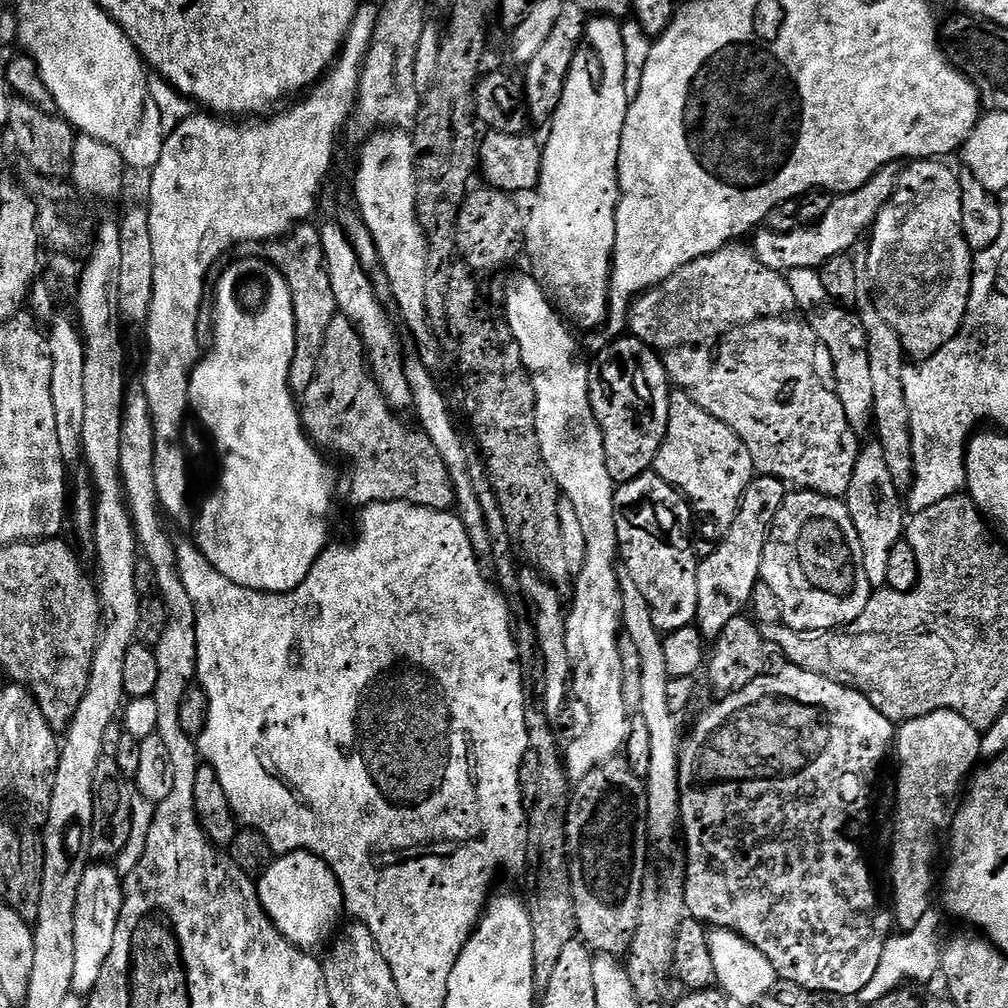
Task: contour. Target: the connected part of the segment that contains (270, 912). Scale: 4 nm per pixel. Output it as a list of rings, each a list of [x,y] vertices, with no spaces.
[[[299,851],[273,859],[272,865],[259,877],[258,887],[260,905],[276,929],[296,948],[323,949],[337,935],[340,916],[345,915],[344,895],[335,874],[319,856]]]

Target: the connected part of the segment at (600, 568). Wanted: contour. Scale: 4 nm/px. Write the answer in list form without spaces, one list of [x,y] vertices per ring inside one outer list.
[[[527,278],[520,280],[508,292],[508,312],[506,319],[514,338],[520,343],[522,362],[526,362],[526,370],[532,375],[534,394],[536,395],[536,433],[538,446],[542,446],[542,458],[556,480],[563,499],[574,502],[574,510],[582,522],[582,531],[586,533],[586,562],[582,570],[575,573],[576,593],[570,600],[570,611],[567,613],[568,634],[566,650],[572,663],[570,688],[578,699],[584,700],[588,707],[588,716],[592,725],[572,745],[566,748],[566,767],[569,781],[575,782],[586,778],[590,770],[594,770],[602,762],[613,760],[621,755],[624,744],[628,741],[628,732],[632,729],[630,709],[623,697],[622,656],[619,653],[619,642],[622,637],[624,623],[623,590],[620,588],[622,577],[618,561],[621,559],[620,543],[616,533],[614,518],[614,498],[618,487],[610,478],[604,435],[596,421],[596,415],[590,402],[590,386],[592,372],[590,364],[580,357],[580,344],[572,337],[573,329],[566,323],[555,304],[548,299],[547,292],[540,286],[539,280]]]

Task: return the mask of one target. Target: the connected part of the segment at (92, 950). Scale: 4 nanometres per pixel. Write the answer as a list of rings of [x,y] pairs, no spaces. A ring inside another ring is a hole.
[[[96,862],[82,874],[82,886],[78,886],[78,902],[74,910],[74,980],[72,990],[84,998],[96,989],[98,974],[106,966],[110,946],[114,946],[114,930],[118,926],[120,911],[124,905],[122,877],[108,862]]]

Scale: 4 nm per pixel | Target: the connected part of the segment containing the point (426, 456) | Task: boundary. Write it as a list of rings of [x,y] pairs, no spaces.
[[[336,315],[326,329],[326,340],[322,342],[322,354],[318,358],[318,370],[314,370],[314,382],[310,382],[310,386],[306,386],[299,397],[298,411],[308,439],[325,453],[333,452],[348,463],[348,496],[359,506],[402,502],[447,512],[455,505],[456,488],[452,485],[446,462],[427,434],[415,427],[407,428],[396,417],[399,415],[388,405],[380,393],[380,387],[372,379],[362,338],[354,325],[342,315]]]

